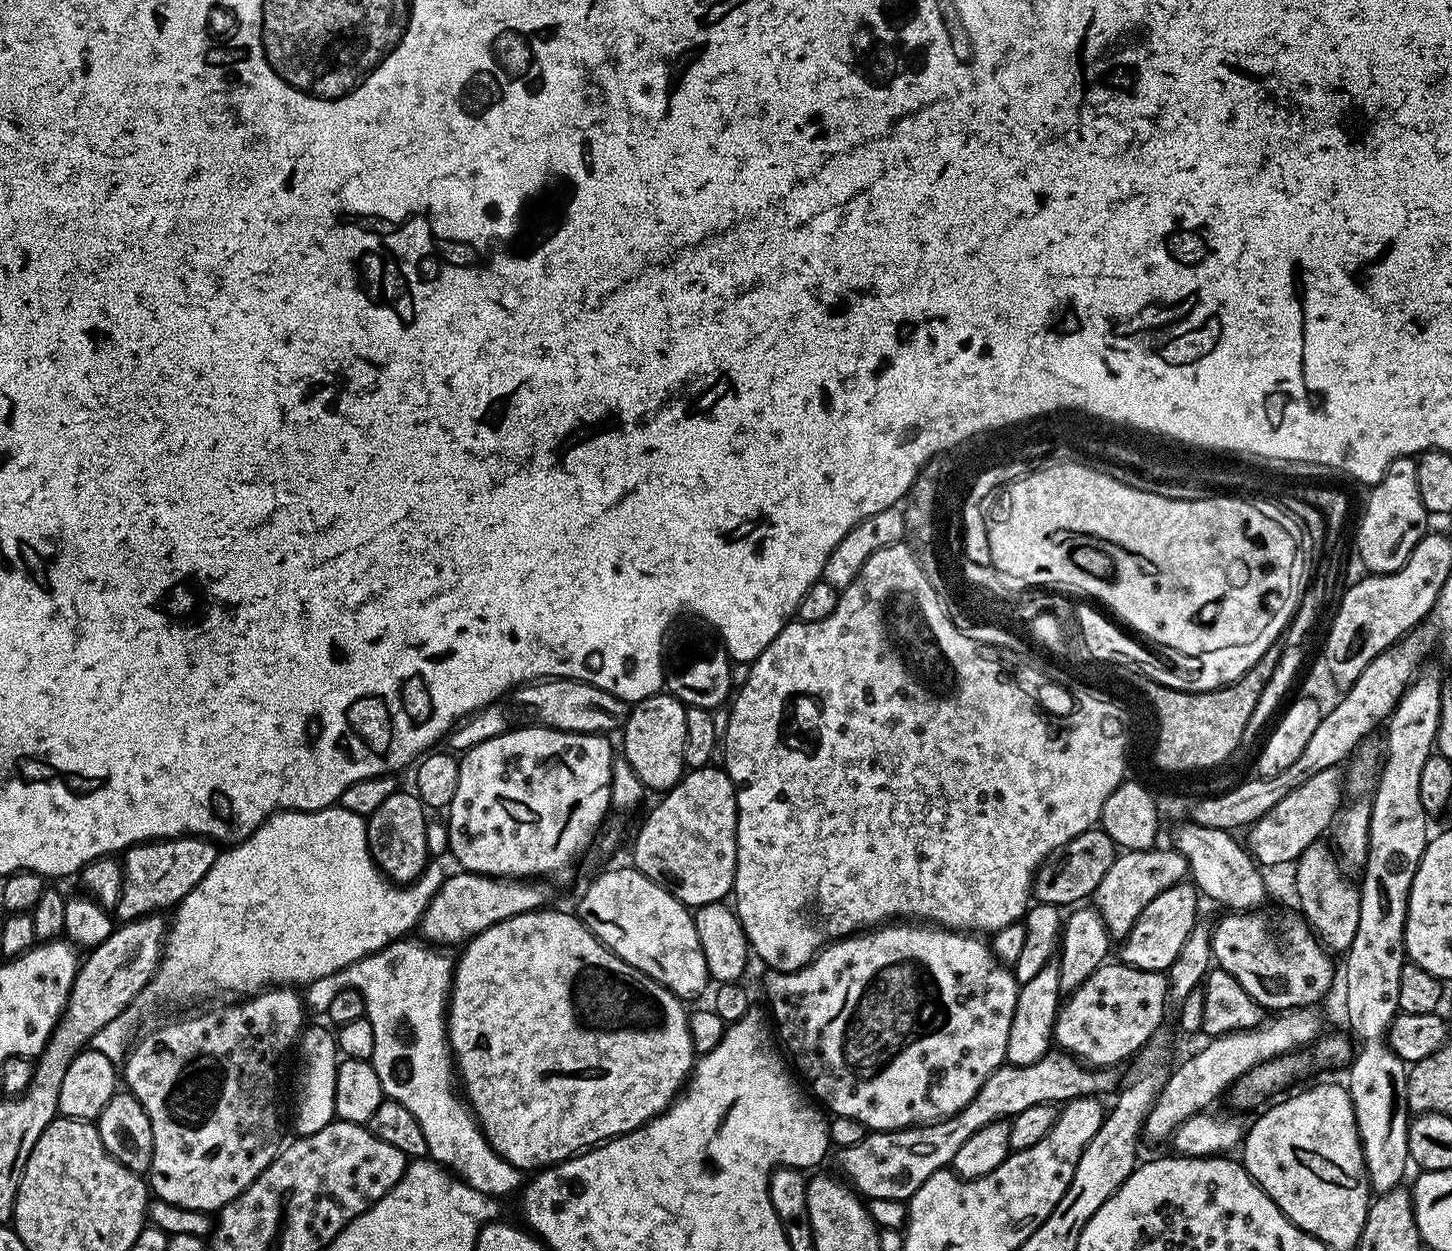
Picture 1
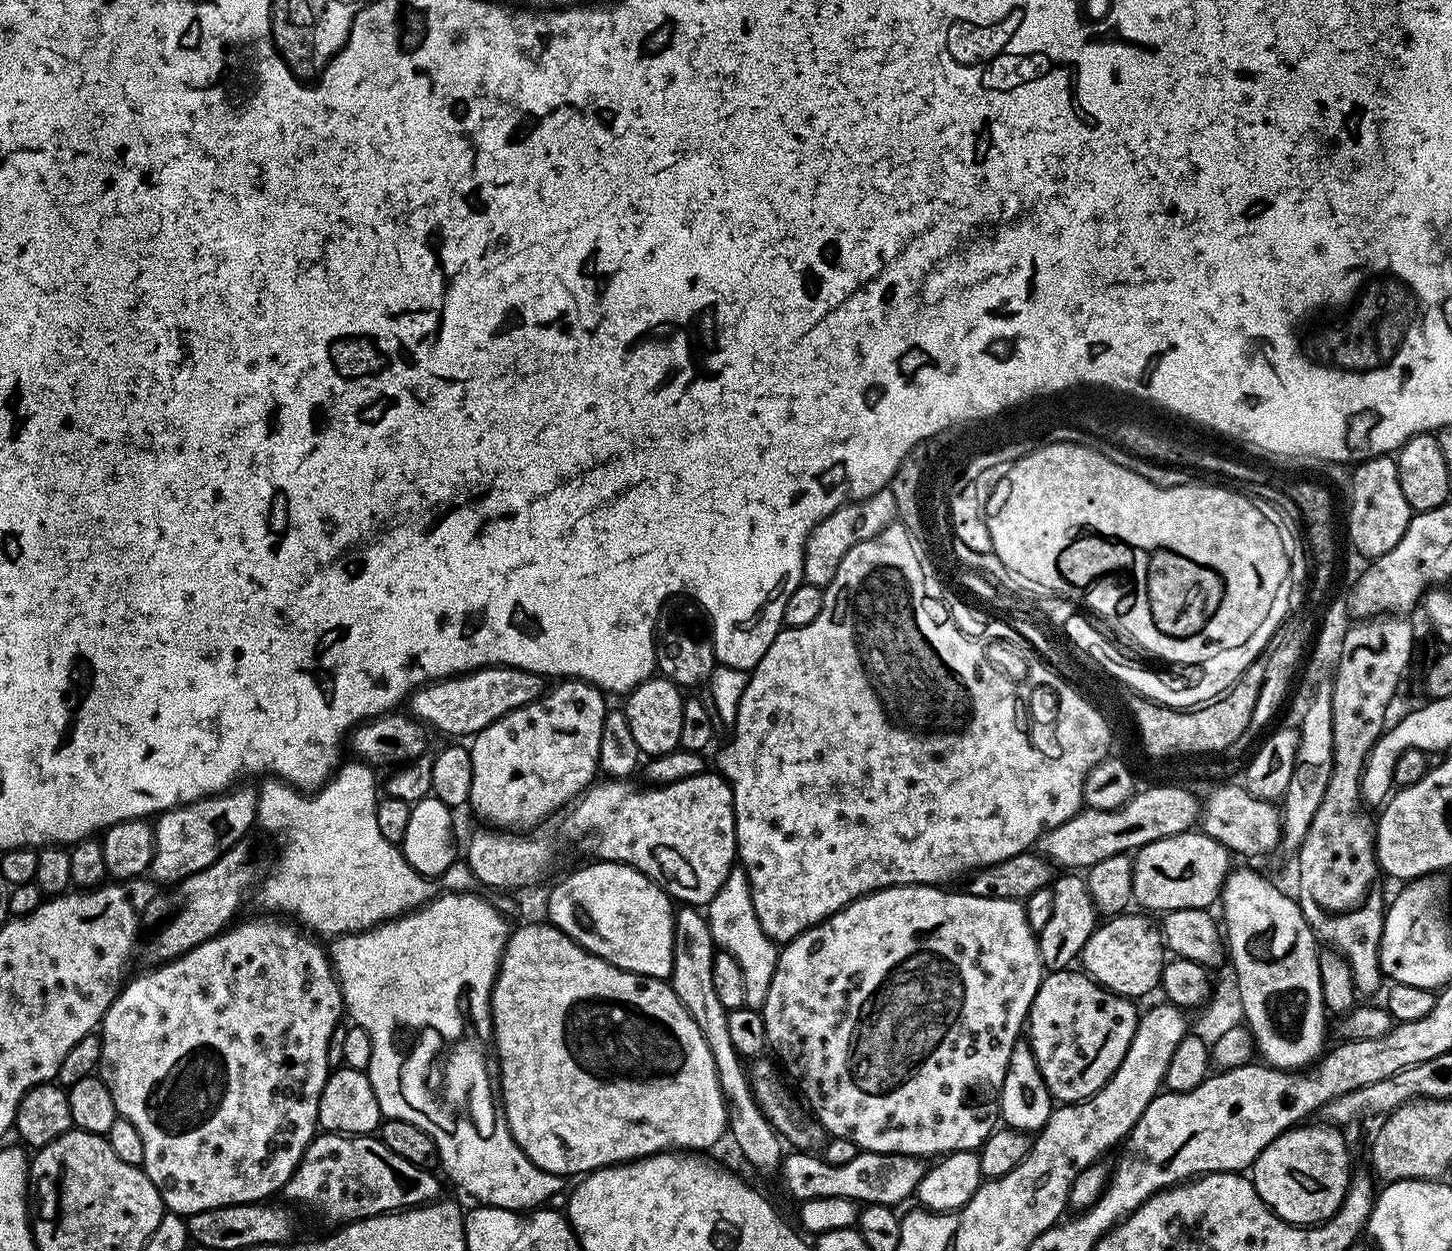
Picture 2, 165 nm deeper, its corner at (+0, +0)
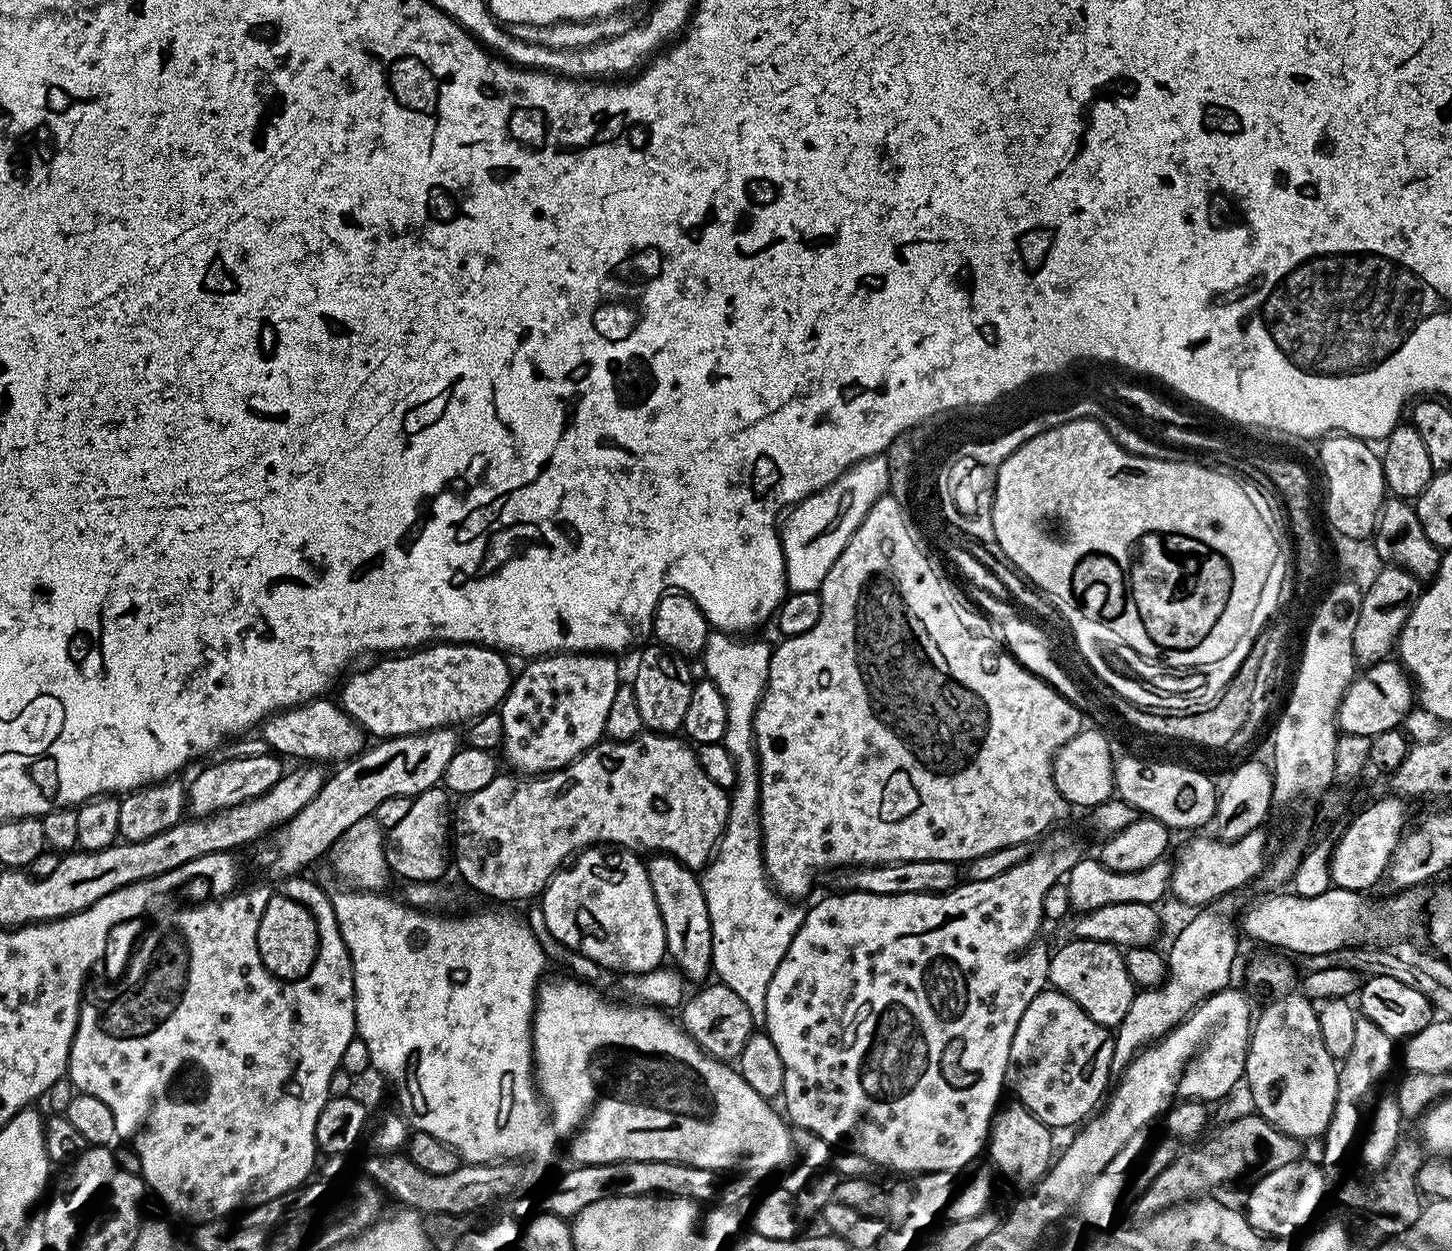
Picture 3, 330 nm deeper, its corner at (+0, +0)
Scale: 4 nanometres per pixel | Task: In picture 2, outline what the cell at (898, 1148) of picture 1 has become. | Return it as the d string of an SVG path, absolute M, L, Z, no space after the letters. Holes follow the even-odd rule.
M792 1150L785 1155L780 1161L778 1169L778 1177L784 1183L784 1188L790 1195L796 1199L796 1202L803 1202L810 1198L850 1198L865 1204L886 1204L889 1206L900 1206L907 1196L911 1197L915 1193L916 1188L922 1182L926 1171L926 1164L919 1156L907 1156L906 1154L882 1154L881 1152L857 1151L854 1158L850 1158L850 1162L842 1162L841 1164L831 1164L824 1160L823 1155L816 1154L808 1150Z

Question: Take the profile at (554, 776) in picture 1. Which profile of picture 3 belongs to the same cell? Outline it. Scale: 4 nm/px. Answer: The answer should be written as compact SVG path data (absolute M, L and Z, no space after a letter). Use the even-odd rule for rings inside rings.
M562 652L529 659L525 663L528 665L515 673L512 689L498 709L504 727L502 753L513 773L531 778L557 772L600 743L604 736L606 714L610 714L614 693L622 682L620 668L612 660L615 659L611 655L598 652Z

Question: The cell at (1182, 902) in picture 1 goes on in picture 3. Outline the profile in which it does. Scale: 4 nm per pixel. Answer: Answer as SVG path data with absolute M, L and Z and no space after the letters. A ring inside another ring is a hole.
M1072 938L1069 941L1069 944L1062 945L1057 952L1055 949L1051 953L1048 962L1048 984L1055 991L1074 998L1074 1002L1078 1002L1080 1010L1086 1013L1088 1018L1101 1029L1116 1029L1122 1022L1122 1018L1126 1018L1126 1010L1130 1010L1130 1002L1138 991L1128 973L1128 967L1124 961L1124 952L1117 948L1115 944L1098 942L1097 940L1077 940Z

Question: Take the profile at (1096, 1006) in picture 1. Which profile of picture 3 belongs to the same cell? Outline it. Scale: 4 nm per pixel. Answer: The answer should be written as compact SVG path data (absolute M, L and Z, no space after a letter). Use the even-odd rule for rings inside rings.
M1055 990L1039 992L1030 1006L1026 1006L1018 1022L1018 1030L1014 1030L1007 1087L1010 1092L1012 1088L1016 1095L1013 1097L1034 1114L1034 1118L1053 1130L1087 1121L1109 1087L1107 1066L1092 1064L1091 1054L1080 1052L1080 1032L1084 1036L1092 1036L1098 1032L1098 1026L1080 1010L1074 998Z

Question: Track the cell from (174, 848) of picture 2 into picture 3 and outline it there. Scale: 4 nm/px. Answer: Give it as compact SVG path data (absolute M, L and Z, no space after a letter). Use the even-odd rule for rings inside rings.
M276 754L268 756L236 756L233 760L220 760L209 768L204 768L189 783L186 788L186 808L193 817L213 816L216 812L226 810L230 806L238 806L247 800L253 800L255 796L266 794L280 777L284 775L286 768L282 766L281 757Z

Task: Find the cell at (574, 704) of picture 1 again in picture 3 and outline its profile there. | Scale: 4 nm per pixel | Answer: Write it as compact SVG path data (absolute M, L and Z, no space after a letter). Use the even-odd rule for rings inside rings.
M437 642L391 658L377 659L380 661L370 665L365 672L354 673L348 681L343 681L344 689L338 695L338 703L352 720L363 727L365 733L372 735L373 732L376 738L413 736L416 732L456 726L459 720L471 722L487 712L495 712L504 703L514 679L514 668L508 665L507 659L509 657L503 651L486 648L482 644Z

